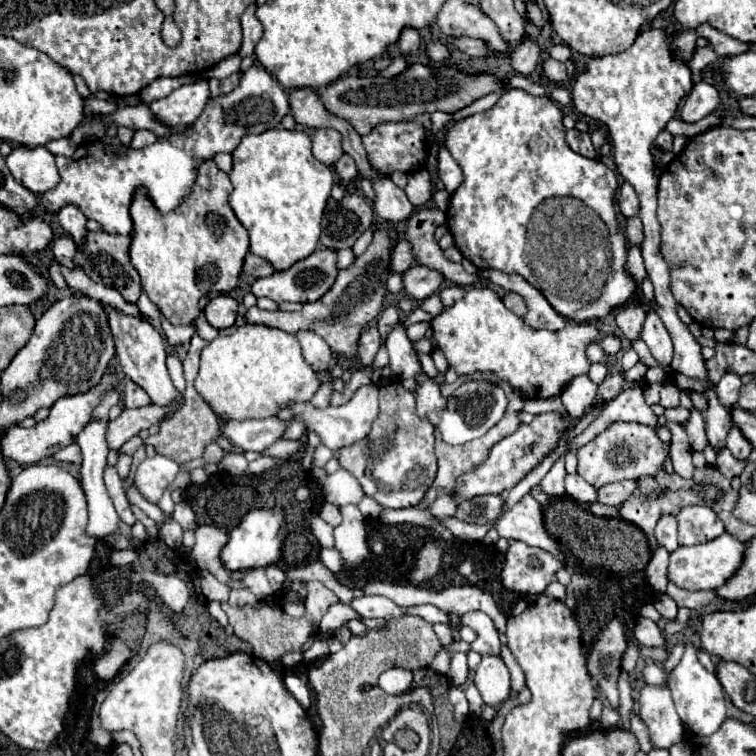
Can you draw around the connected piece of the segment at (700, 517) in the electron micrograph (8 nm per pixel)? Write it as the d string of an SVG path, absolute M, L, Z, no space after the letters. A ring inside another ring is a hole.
M704 505L684 507L678 515L678 543L680 545L696 545L716 539L724 533L722 521L712 513L712 509Z

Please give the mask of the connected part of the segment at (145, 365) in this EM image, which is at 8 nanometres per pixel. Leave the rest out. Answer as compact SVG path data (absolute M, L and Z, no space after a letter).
M106 303L102 307L104 307L104 313L108 315L108 325L114 335L116 355L120 359L124 375L128 379L132 379L136 385L140 385L148 393L148 397L152 399L154 405L172 405L172 401L176 401L176 397L182 397L182 395L174 387L170 373L166 369L168 351L166 351L166 343L160 335L160 331L148 319L124 315L120 309L106 305Z

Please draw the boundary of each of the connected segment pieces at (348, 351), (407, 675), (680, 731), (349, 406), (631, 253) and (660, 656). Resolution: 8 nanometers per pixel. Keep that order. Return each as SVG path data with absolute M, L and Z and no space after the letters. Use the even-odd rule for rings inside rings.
M376 229L374 239L368 245L368 249L356 257L356 261L338 273L336 283L332 289L314 303L304 303L300 311L286 313L286 311L264 311L260 307L250 307L244 313L244 323L250 325L266 325L274 329L282 329L286 333L298 333L298 331L314 331L318 333L328 347L332 349L334 359L344 363L344 367L354 369L358 363L358 339L362 329L374 321L384 305L384 295L388 295L388 289L384 293L384 285L390 277L390 255L396 247L396 237L388 229Z
M390 669L380 675L380 687L386 693L394 693L394 695L406 693L412 687L412 681L414 681L414 675L412 671L406 671L406 669Z
M644 685L640 691L640 717L648 725L652 745L668 749L684 741L684 725L674 709L668 685Z
M374 383L364 385L352 395L352 399L348 403L344 403L340 407L330 405L326 409L316 409L316 407L312 407L312 403L290 403L280 411L278 417L288 419L290 415L298 415L298 419L304 421L310 431L316 431L320 435L320 439L326 447L330 447L332 451L338 451L356 441L362 441L370 433L372 421L376 419L376 413L378 413L378 391L380 389Z
M630 247L630 249L628 249L626 271L628 271L628 275L630 275L636 283L642 283L642 281L646 279L644 261L642 261L642 253L640 253L640 249L638 249L638 247Z
M632 641L632 643L638 647L638 651L640 651L640 655L642 655L642 657L652 659L652 661L666 661L666 651L664 651L664 649L648 649L648 647L638 645L636 641Z

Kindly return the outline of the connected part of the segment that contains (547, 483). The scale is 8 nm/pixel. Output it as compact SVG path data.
M566 451L560 455L560 459L554 463L554 467L546 473L546 477L538 483L540 491L554 497L554 495L566 495L564 491L564 457L566 457Z

